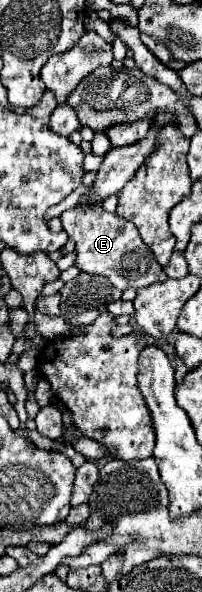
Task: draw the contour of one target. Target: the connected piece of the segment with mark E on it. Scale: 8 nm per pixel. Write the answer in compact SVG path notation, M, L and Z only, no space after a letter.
M102 205L90 207L82 211L80 207L72 207L62 213L62 225L70 239L76 241L76 265L84 273L92 275L104 275L116 285L118 289L140 289L148 287L152 283L168 279L164 269L158 265L158 261L152 257L152 251L144 245L140 239L140 233L130 221L124 221L122 217L116 217L114 213L102 211Z

